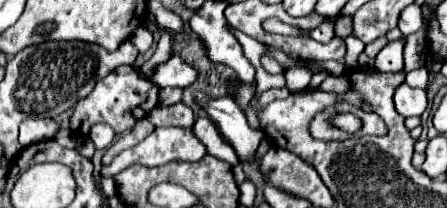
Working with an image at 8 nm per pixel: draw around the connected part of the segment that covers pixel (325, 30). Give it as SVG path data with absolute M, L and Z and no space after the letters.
M327 17L327 19L323 19L323 23L313 31L313 37L317 39L317 41L331 41L331 37L333 37L333 29L335 29L335 21L337 21L337 17Z

